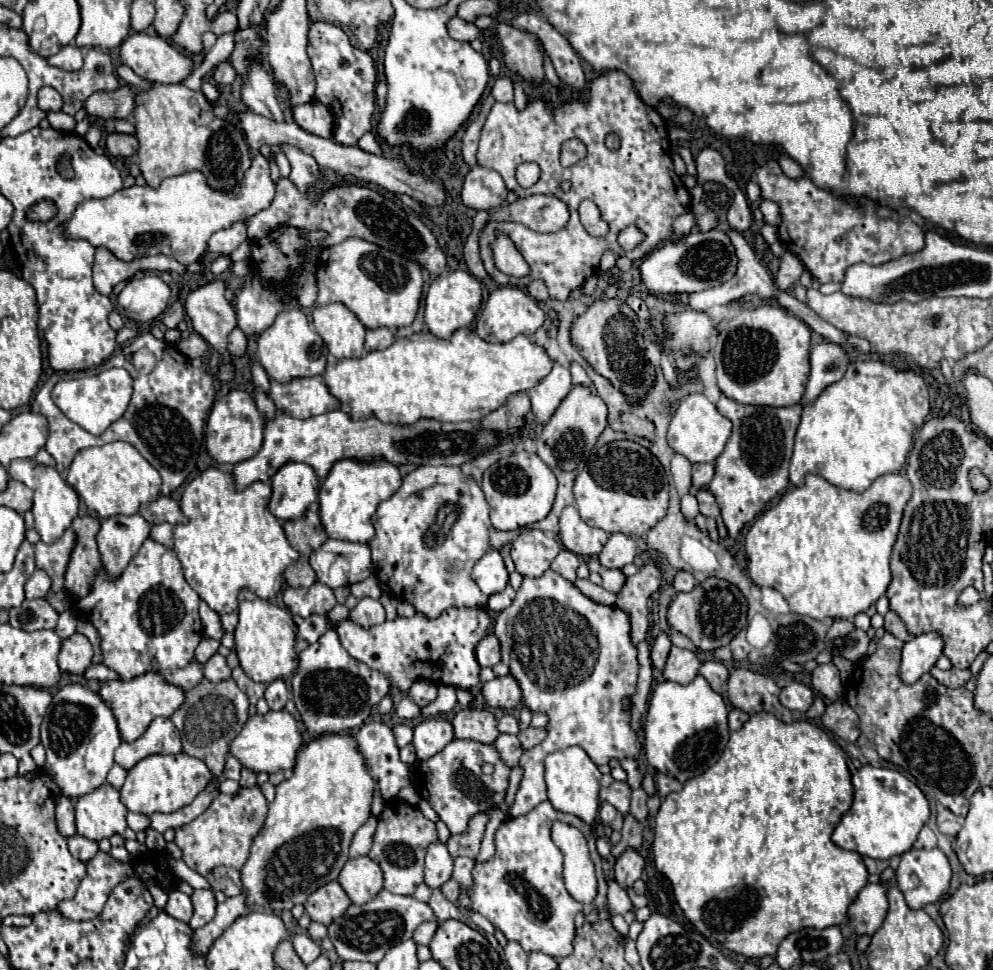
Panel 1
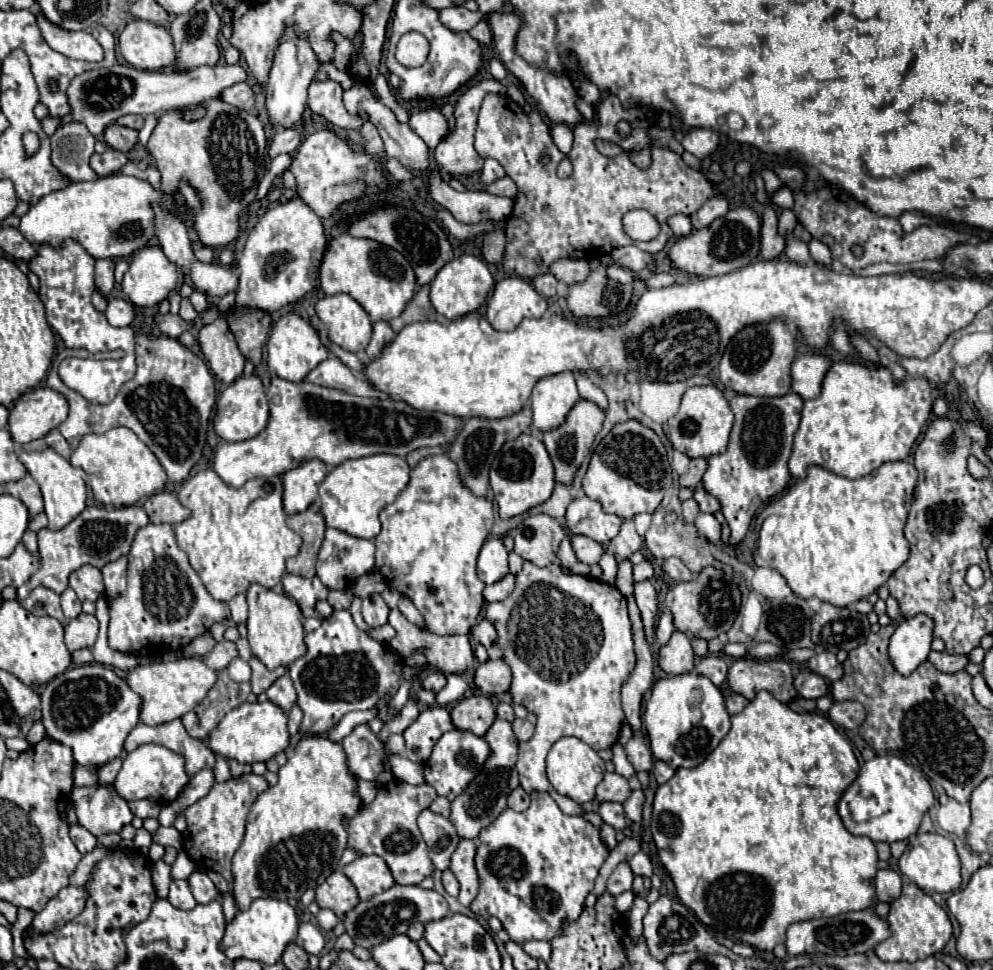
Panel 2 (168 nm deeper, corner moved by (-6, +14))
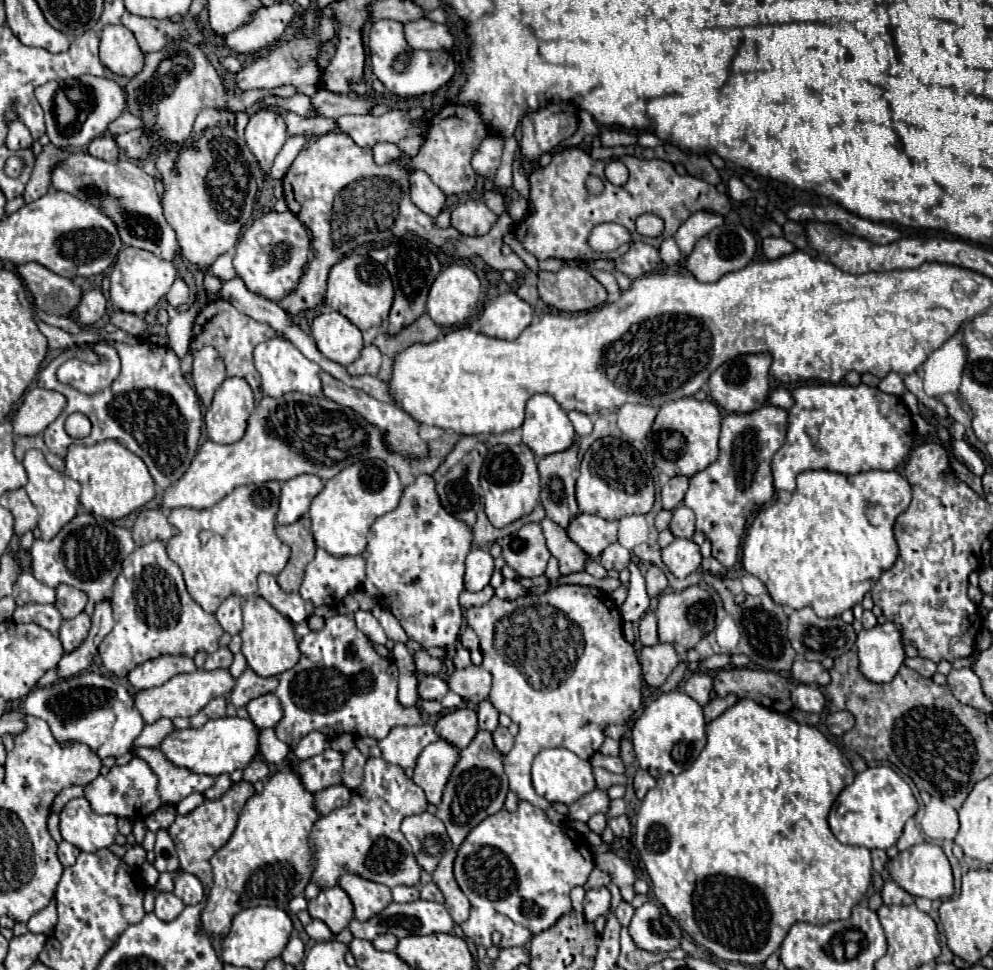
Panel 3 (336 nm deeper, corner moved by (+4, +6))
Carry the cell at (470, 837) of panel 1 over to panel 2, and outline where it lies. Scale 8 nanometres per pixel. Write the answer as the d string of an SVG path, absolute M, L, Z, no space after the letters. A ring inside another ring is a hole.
M496 720L490 730L486 732L484 740L492 748L492 756L484 764L482 772L472 780L472 784L452 802L450 822L456 826L460 838L476 838L482 828L486 828L498 814L506 808L508 794L518 786L518 772L516 772L516 758L518 758L518 740L514 738L512 726L506 720Z

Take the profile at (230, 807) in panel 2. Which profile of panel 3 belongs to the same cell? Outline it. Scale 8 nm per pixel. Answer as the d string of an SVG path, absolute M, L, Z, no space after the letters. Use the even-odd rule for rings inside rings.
M238 782L232 784L230 790L220 798L220 800L206 800L204 804L200 804L194 812L186 814L186 816L178 816L174 820L174 824L168 828L168 834L174 840L176 852L178 852L178 860L180 860L180 868L184 872L190 872L194 876L198 876L204 884L206 890L212 888L212 866L210 866L210 858L216 852L216 848L224 846L228 842L228 838L232 836L234 828L236 828L236 820L238 814L242 810L242 806L246 804L246 800L254 794L254 786L250 782Z

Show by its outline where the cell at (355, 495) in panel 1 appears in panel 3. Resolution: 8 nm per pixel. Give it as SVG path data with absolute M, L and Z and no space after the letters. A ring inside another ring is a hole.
M384 460L356 462L344 468L334 478L326 480L324 490L314 498L310 506L312 534L318 548L324 548L332 556L354 556L366 548L366 536L376 518L392 512L402 498L402 482L392 466Z

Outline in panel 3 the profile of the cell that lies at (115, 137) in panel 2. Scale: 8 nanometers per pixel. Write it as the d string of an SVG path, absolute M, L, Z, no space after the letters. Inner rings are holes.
M104 134L88 144L88 154L92 154L94 158L100 158L100 160L106 160L106 162L116 162L118 152L120 150L116 146L116 140L110 134Z

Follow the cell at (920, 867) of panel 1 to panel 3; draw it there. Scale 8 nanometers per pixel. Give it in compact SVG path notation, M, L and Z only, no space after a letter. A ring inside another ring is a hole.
M922 842L918 846L908 848L906 852L898 852L898 856L890 860L888 870L890 870L892 880L898 886L902 886L906 892L910 892L912 896L924 896L930 900L938 900L938 898L948 898L954 894L952 868L950 868L946 854L942 852L942 848L938 844Z

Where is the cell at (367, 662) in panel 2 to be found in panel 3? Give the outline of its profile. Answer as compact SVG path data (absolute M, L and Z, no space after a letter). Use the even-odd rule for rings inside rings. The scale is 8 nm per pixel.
M336 614L336 616L328 618L322 630L310 632L308 636L300 638L298 648L302 652L300 662L294 668L290 668L278 676L280 684L274 692L282 706L282 720L276 724L274 732L292 750L312 730L318 730L318 732L326 734L328 738L336 738L336 736L348 732L356 738L370 736L374 740L382 740L394 726L424 724L424 718L422 718L418 706L402 706L398 702L398 668L396 668L394 660L378 656L378 652L374 650L370 640L364 636L362 630L356 628L356 624L350 616Z

